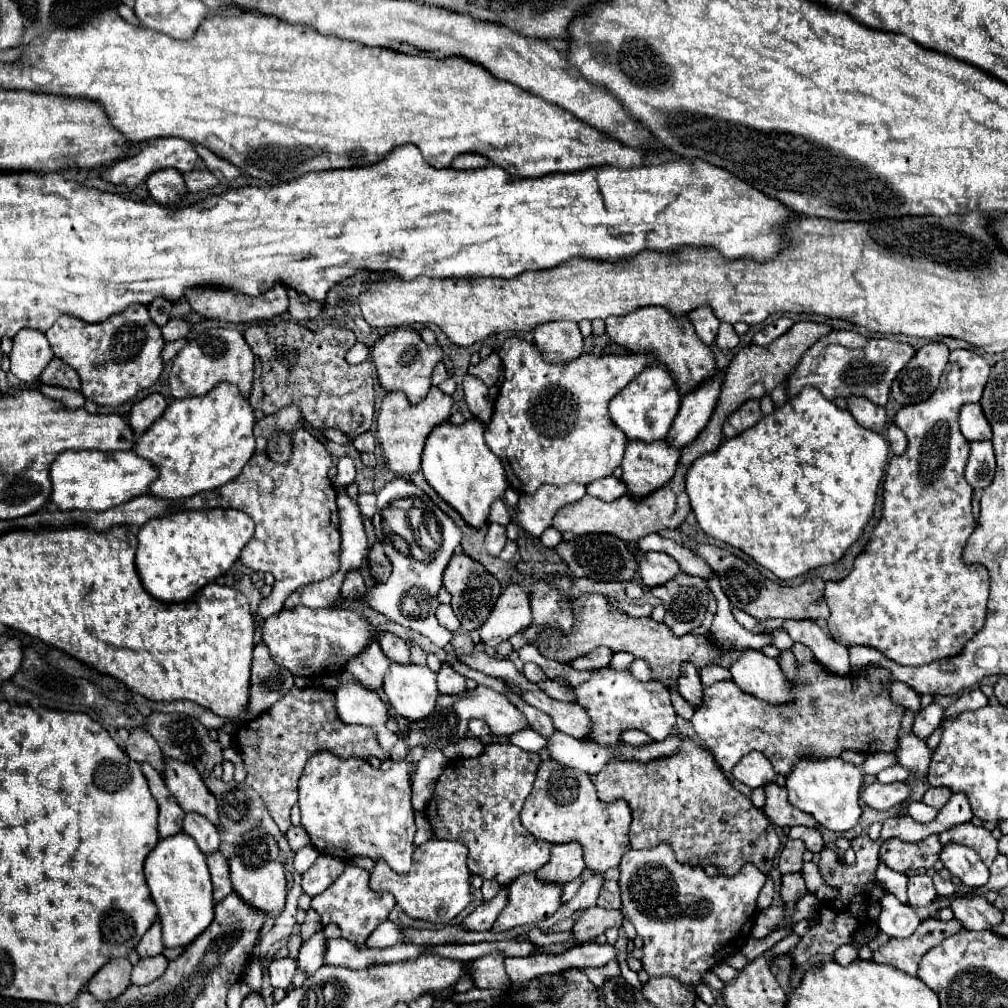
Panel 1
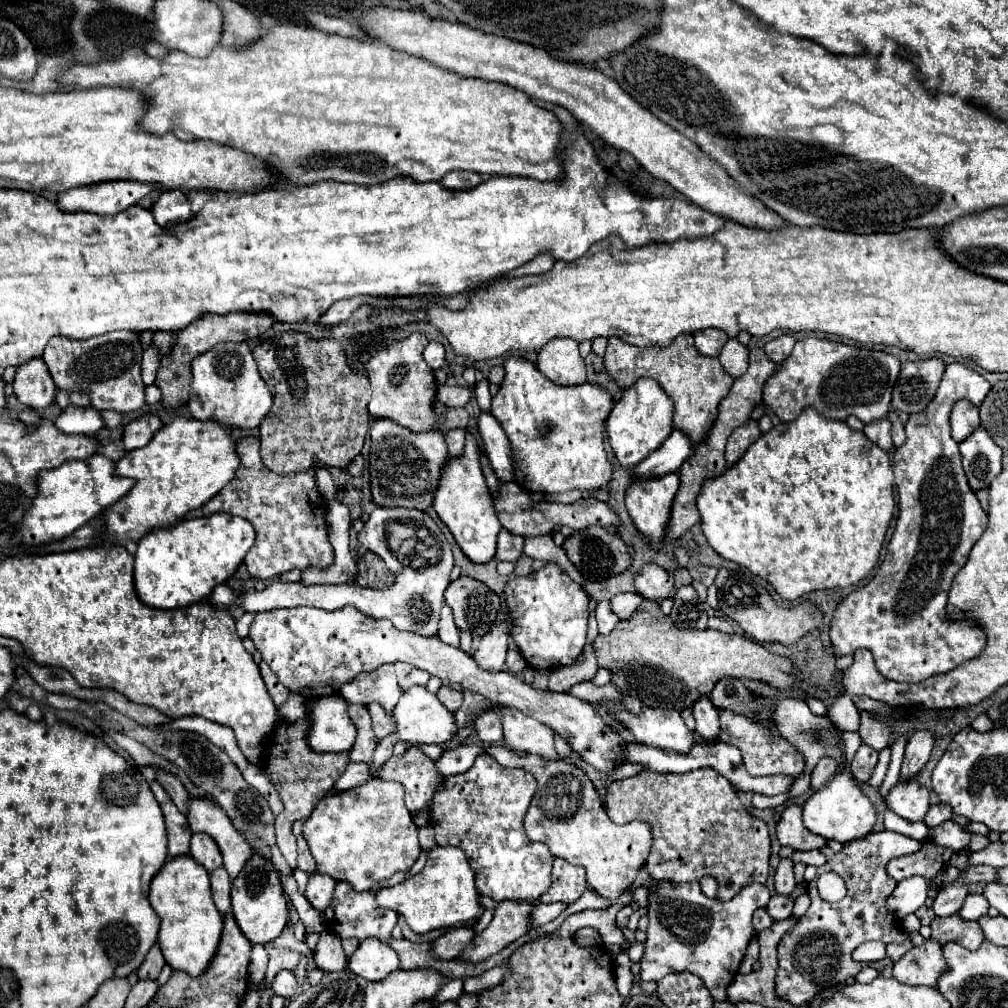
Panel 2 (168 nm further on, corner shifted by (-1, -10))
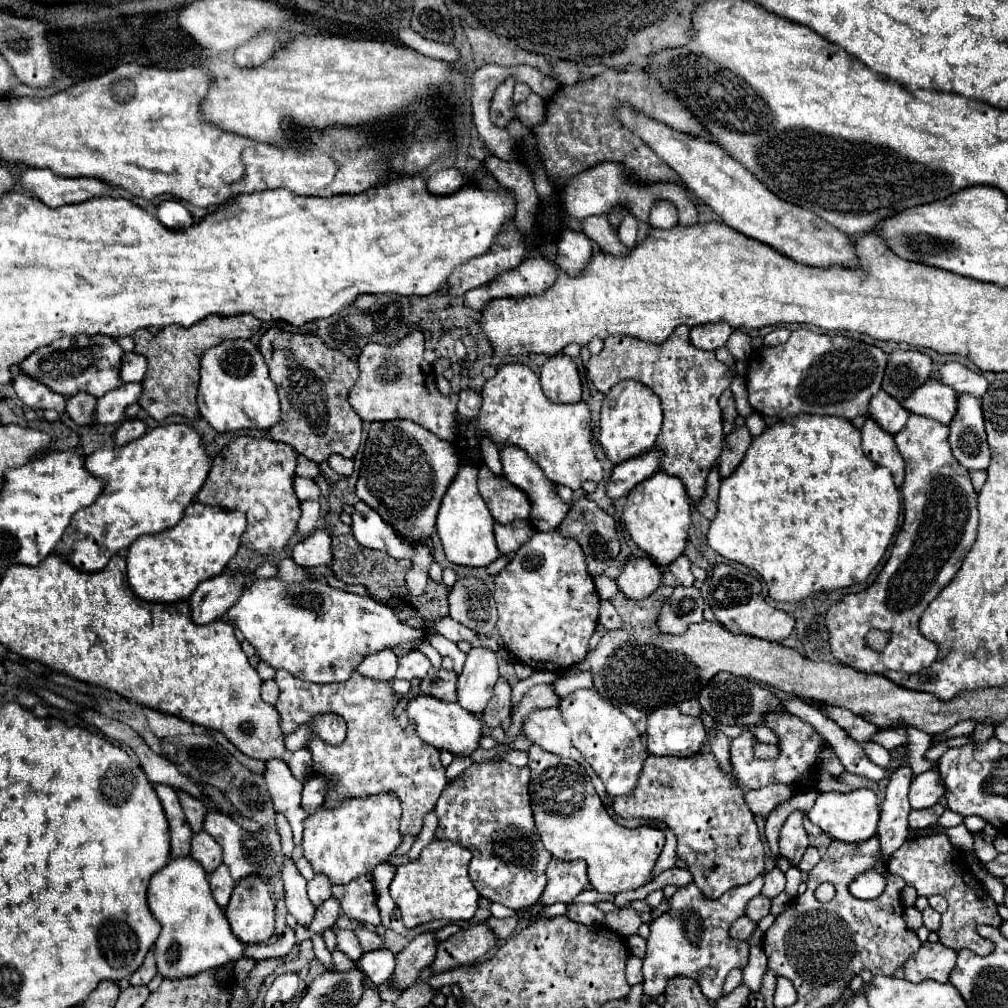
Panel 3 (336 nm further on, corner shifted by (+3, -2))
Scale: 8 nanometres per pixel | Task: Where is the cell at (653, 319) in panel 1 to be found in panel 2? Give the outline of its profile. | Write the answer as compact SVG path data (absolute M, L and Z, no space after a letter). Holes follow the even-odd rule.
M690 333L678 335L666 349L658 347L640 349L624 343L618 337L610 337L604 355L604 369L618 387L632 387L638 379L652 377L674 403L672 427L686 433L694 447L696 443L704 441L704 435L708 435L708 427L712 427L712 423L716 421L718 405L728 395L734 383L734 379L726 373L716 357L704 357L696 351Z

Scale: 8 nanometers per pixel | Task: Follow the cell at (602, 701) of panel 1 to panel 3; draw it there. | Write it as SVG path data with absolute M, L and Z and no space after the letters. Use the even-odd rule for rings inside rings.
M658 707L648 715L648 751L652 755L688 757L706 741L700 717L688 717L678 707Z

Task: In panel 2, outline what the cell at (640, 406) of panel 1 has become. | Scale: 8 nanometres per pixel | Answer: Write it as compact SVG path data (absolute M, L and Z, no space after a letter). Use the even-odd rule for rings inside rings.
M638 379L624 391L606 419L608 441L622 467L636 467L666 441L666 437L672 433L672 413L672 401L652 379Z

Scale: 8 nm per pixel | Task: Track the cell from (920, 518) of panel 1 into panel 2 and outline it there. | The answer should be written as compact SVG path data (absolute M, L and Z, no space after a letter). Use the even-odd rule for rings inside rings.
M952 363L946 367L932 403L924 411L910 415L906 423L906 443L894 451L894 475L900 507L898 523L888 543L888 555L876 577L864 589L850 593L834 611L830 643L836 657L852 655L856 649L866 647L872 651L880 675L898 683L920 683L932 675L958 667L984 649L984 631L970 621L948 621L944 607L954 575L968 561L974 543L980 539L988 523L986 513L962 471L958 443L950 435L950 411L958 399L968 399L974 405L980 405L988 391L990 383L980 373L962 363Z

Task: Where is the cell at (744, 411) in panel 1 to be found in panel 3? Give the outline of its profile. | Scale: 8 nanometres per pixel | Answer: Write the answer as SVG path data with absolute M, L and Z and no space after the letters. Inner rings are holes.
M736 427L724 441L724 447L722 447L722 455L718 459L718 467L720 467L720 475L722 477L728 477L734 467L740 465L746 449L750 447L750 441L752 441L752 435L748 431L748 427Z

